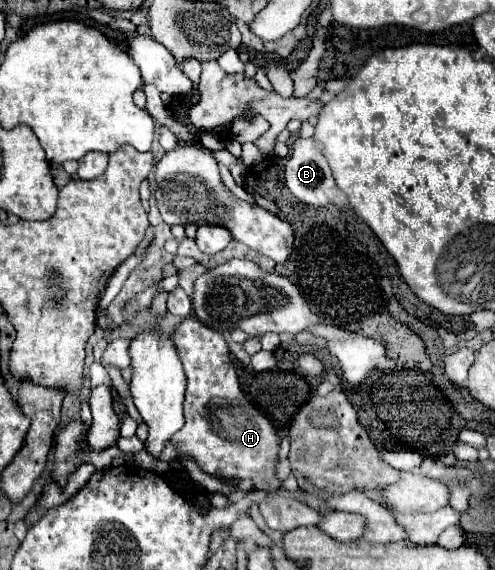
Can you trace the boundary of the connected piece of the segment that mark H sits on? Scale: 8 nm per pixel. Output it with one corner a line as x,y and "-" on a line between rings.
186,317
186,321
180,323
180,327
174,333
176,349
180,353
184,373
188,377
188,389
184,399
184,427
170,439
176,453
182,459
194,459
198,467
218,479
236,479
244,481
250,479
256,489
278,493
282,491
282,481
276,477
276,465
278,465
278,451
280,451
280,429
260,411
258,407
252,407
252,401
246,399
244,391
240,389
232,357
228,351
228,345
222,337
222,333
204,327
200,321
192,321
194,317

